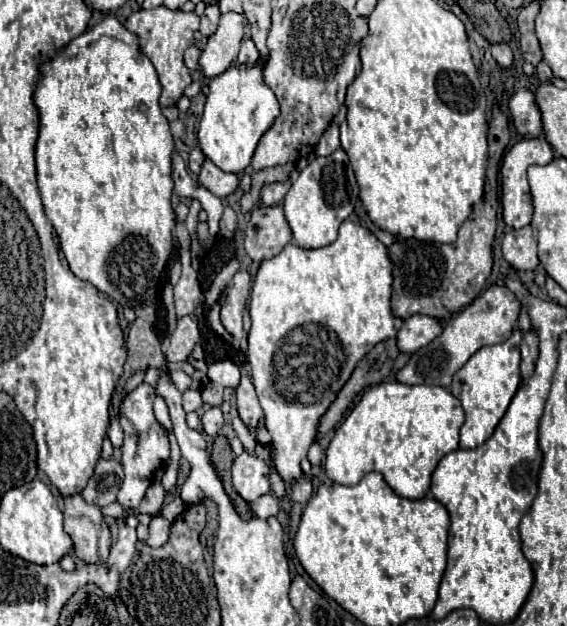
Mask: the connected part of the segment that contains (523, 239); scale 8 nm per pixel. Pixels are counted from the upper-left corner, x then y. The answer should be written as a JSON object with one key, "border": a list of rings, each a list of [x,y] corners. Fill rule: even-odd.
{"border":[[[530,225],[521,230],[509,230],[503,238],[503,256],[517,270],[535,270],[537,260],[537,244],[533,240]]]}

